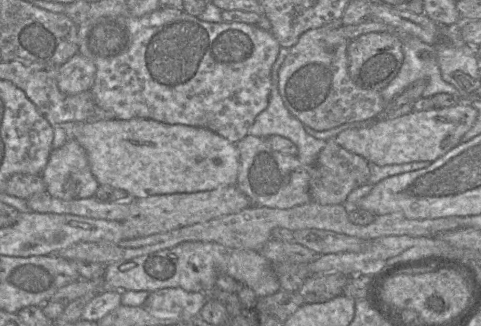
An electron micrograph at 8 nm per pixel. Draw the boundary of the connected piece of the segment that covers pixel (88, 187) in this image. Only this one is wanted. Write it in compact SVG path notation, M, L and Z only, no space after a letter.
M74 138L51 151L41 177L46 191L62 200L93 197L100 185L91 171L85 149Z

